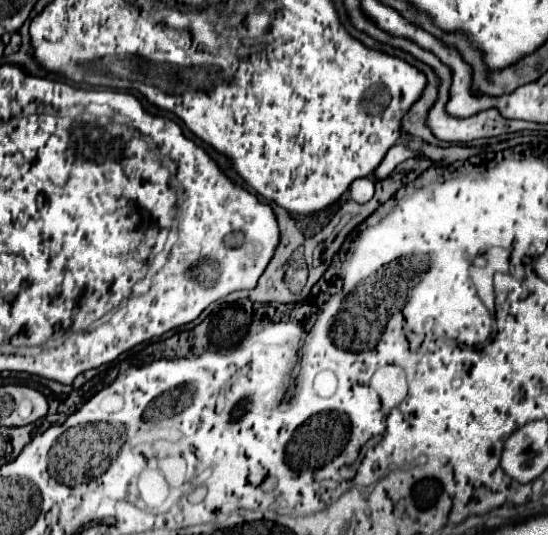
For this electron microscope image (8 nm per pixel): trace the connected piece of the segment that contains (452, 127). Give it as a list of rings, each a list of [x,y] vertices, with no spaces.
[[[437,99],[435,107],[429,111],[427,125],[433,135],[441,141],[465,143],[479,137],[495,137],[497,133],[511,133],[513,121],[505,119],[497,109],[487,109],[485,113],[475,113],[471,117],[449,117],[445,105],[449,99]]]

